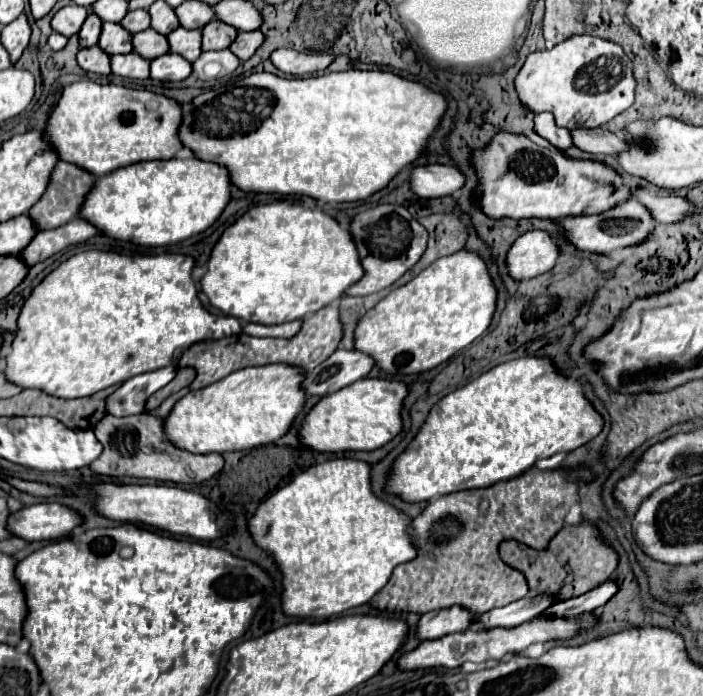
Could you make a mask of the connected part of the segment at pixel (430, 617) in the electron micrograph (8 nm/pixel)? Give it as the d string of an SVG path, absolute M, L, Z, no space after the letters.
M458 605L448 607L448 609L440 609L440 611L430 611L420 617L414 633L422 641L424 639L438 639L442 635L466 631L472 625L472 617L474 617L472 613L468 613L462 607L458 609Z

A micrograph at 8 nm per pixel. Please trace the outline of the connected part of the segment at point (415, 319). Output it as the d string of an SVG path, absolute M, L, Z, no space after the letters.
M472 251L436 259L406 285L392 289L354 329L354 349L374 357L386 377L418 375L468 347L490 325L496 309L496 289L484 261Z

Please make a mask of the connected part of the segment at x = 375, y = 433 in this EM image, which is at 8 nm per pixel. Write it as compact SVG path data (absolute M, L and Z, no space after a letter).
M362 379L338 393L322 397L310 413L304 417L298 431L302 447L318 453L342 453L342 451L372 451L388 443L402 429L402 401L408 387L402 381L392 379Z

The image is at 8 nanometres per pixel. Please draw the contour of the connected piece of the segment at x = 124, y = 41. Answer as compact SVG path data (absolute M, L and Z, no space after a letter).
M104 23L100 39L98 39L98 47L108 55L132 53L130 33L120 23Z

